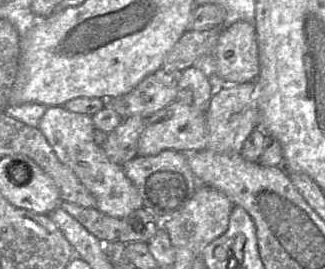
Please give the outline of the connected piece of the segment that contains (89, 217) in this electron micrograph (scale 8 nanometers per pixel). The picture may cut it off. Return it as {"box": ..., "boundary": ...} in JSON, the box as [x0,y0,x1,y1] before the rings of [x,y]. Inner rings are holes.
{"box":[60,201,161,244],"boundary":[[[62,201],[60,207],[104,244],[113,241],[147,243],[161,227],[161,222],[144,208],[116,218],[97,208],[86,208],[66,201]]]}

